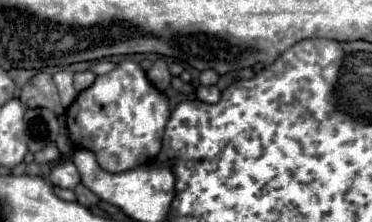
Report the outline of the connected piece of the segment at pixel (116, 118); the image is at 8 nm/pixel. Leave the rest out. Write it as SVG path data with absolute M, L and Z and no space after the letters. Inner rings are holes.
M126 60L116 70L98 76L90 88L78 94L68 110L66 126L70 124L68 136L72 146L92 150L98 164L108 172L126 172L152 162L160 154L172 106L168 96L146 80L146 72L136 62Z

